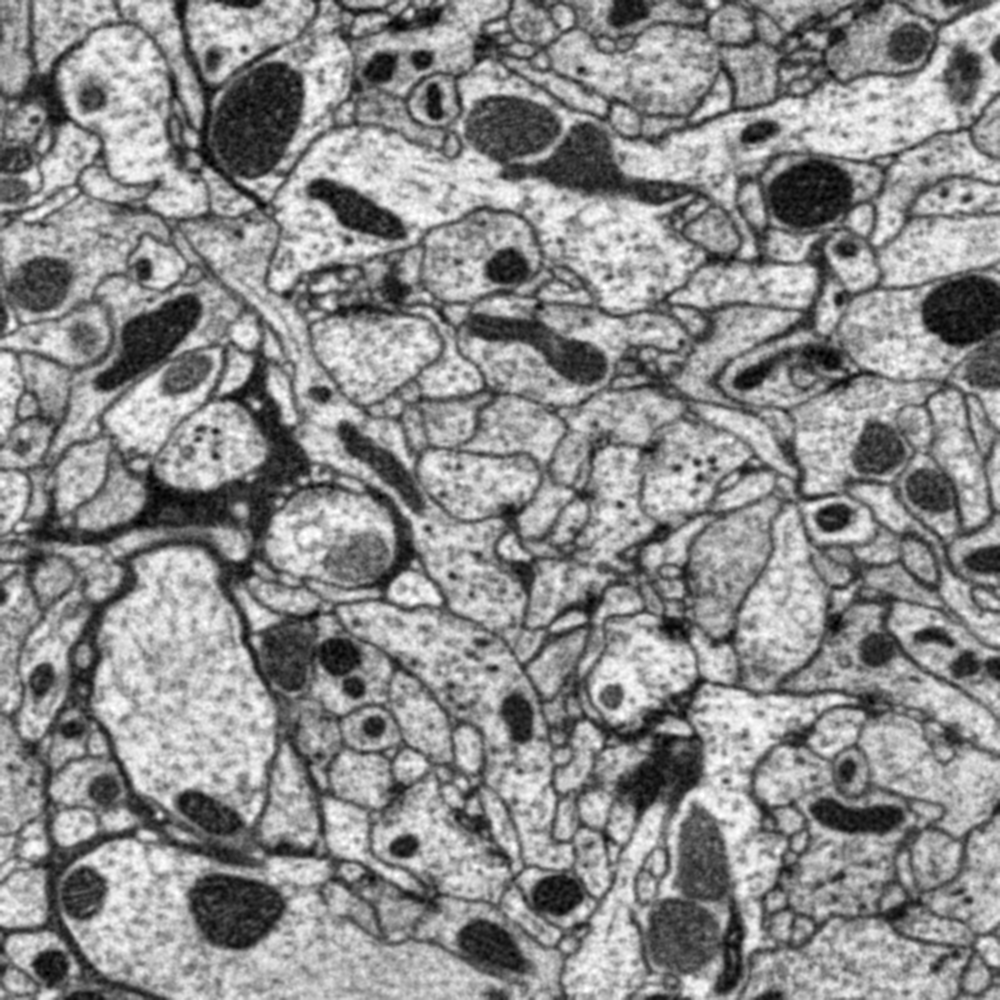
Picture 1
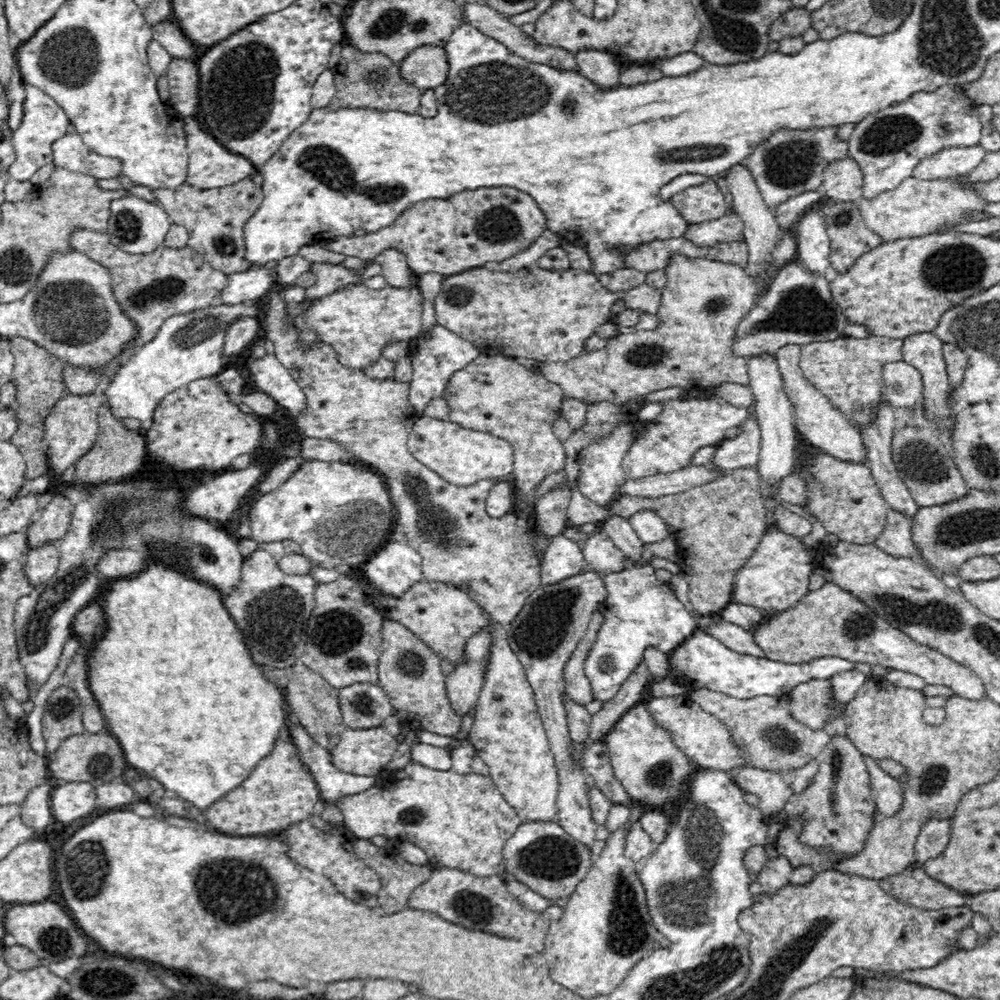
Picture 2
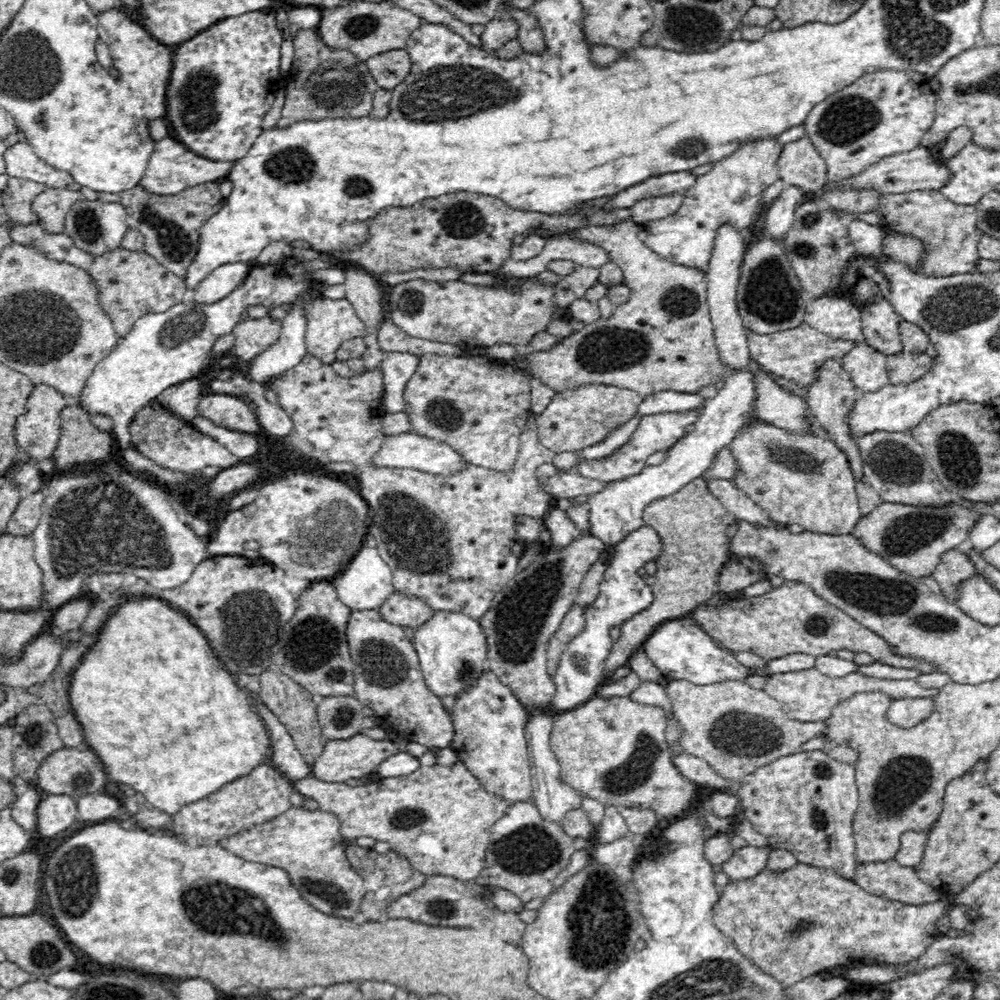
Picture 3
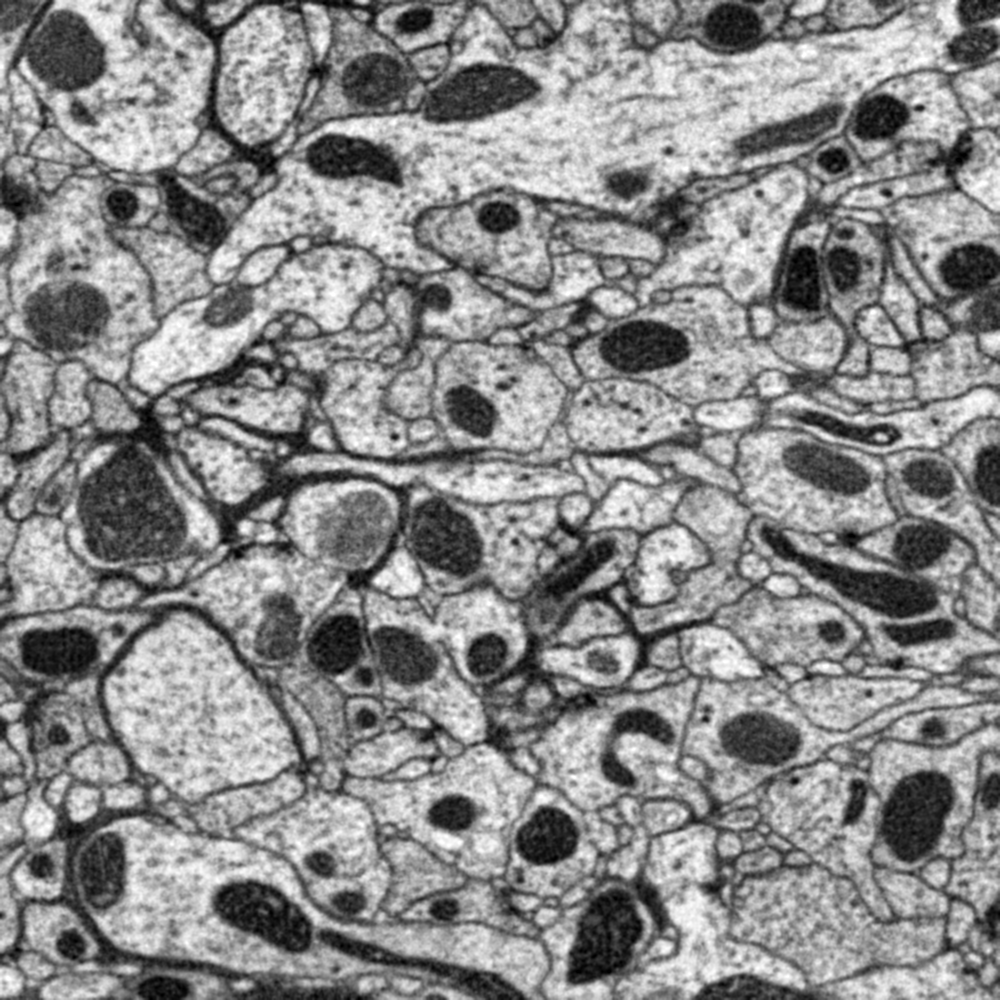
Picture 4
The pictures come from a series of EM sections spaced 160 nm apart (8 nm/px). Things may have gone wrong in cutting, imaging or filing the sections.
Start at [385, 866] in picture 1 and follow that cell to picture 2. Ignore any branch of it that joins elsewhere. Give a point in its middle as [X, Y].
[335, 785]

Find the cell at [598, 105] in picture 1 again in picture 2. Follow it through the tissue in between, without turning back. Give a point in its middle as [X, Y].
[488, 19]

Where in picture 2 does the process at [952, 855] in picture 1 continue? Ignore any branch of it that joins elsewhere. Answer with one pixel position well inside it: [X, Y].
[935, 834]

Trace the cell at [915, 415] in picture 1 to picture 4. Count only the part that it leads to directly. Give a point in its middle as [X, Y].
[896, 362]

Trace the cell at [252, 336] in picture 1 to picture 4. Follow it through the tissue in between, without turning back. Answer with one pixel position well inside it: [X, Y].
[594, 121]

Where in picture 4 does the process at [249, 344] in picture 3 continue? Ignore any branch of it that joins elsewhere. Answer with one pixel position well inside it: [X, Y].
[315, 355]

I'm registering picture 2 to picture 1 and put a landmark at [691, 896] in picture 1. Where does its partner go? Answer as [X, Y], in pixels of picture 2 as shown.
[689, 860]

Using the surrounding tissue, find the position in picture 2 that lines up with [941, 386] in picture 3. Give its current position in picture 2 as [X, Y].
[970, 398]

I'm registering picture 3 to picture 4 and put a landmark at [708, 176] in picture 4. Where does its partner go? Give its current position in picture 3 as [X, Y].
[668, 175]

